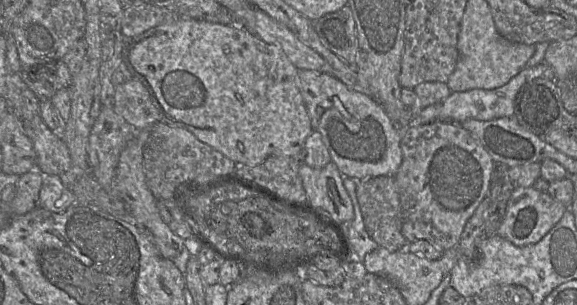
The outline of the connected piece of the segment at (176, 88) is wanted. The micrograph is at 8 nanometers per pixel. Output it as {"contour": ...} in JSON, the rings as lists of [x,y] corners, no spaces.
{"contour":[[[177,16],[171,23],[153,27],[133,38],[127,38],[124,50],[124,62],[132,76],[142,81],[150,90],[156,105],[163,113],[163,122],[186,128],[201,142],[206,143],[235,163],[256,166],[269,156],[290,157],[304,151],[307,137],[313,132],[311,119],[302,94],[297,86],[298,69],[288,59],[282,48],[269,44],[239,25],[223,25],[205,20]]]}

